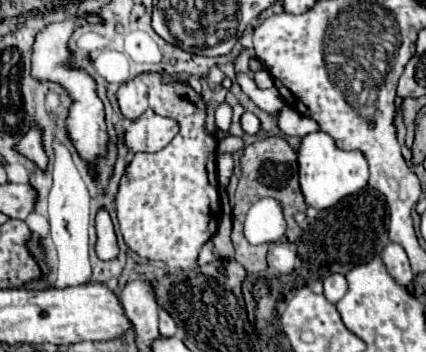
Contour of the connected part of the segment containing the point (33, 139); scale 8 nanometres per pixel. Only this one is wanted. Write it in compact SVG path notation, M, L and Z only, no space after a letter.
M33 129L33 131L27 131L21 139L21 143L17 145L17 149L31 161L35 161L41 169L47 167L47 155L43 153L43 147L41 147L41 135L39 135L39 129Z

